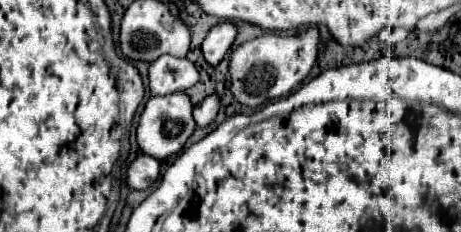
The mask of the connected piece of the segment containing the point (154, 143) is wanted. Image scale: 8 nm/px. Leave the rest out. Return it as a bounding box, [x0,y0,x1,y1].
[136,93,196,161]

